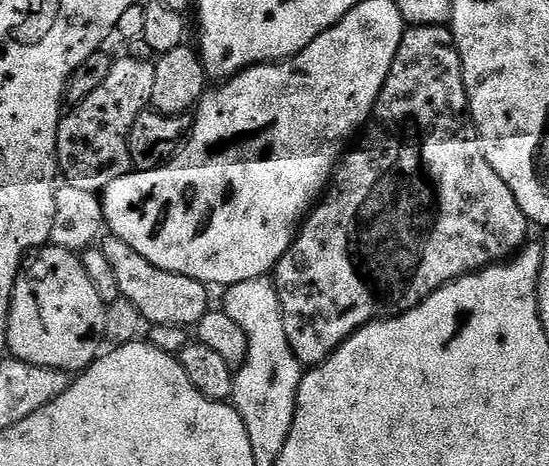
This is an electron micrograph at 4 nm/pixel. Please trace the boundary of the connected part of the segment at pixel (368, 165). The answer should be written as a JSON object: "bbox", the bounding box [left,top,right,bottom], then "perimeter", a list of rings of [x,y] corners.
{"bbox":[272,26,532,368],"perimeter":[[[407,26],[404,37],[400,41],[400,49],[396,49],[396,61],[392,61],[392,69],[388,69],[384,89],[376,101],[373,116],[361,139],[362,144],[354,152],[351,150],[339,162],[328,190],[321,196],[317,206],[306,216],[298,234],[294,237],[294,243],[286,250],[284,257],[280,257],[278,266],[272,272],[274,288],[280,297],[284,333],[288,333],[288,341],[296,357],[307,368],[316,367],[324,362],[331,353],[338,350],[339,345],[346,338],[359,331],[364,325],[376,319],[393,319],[395,315],[408,313],[444,285],[472,271],[481,271],[492,263],[504,263],[507,259],[514,258],[526,246],[528,242],[526,234],[532,230],[532,224],[527,219],[524,209],[516,205],[516,197],[512,189],[508,189],[508,185],[500,181],[500,173],[496,173],[496,169],[492,169],[484,157],[482,142],[478,139],[478,129],[470,117],[470,102],[464,85],[462,62],[458,56],[458,49],[454,46],[454,32],[449,26]]]}

